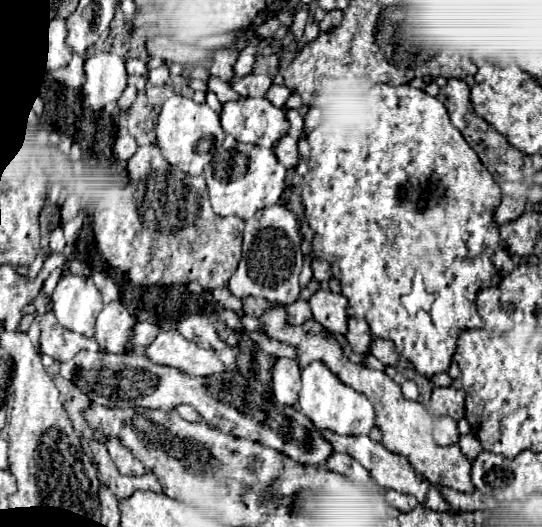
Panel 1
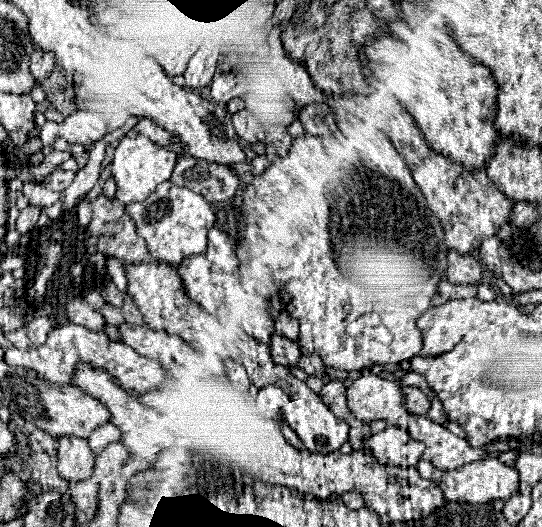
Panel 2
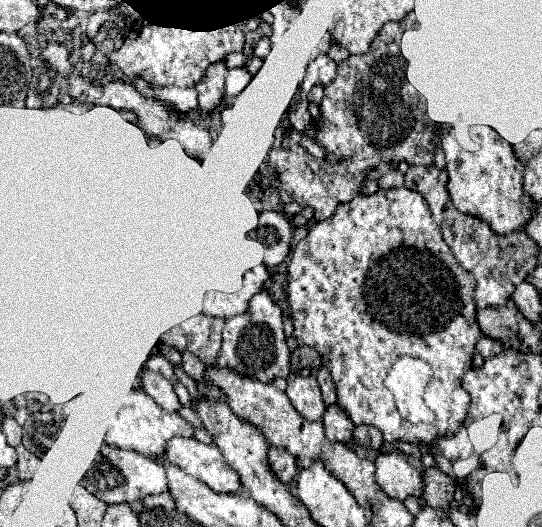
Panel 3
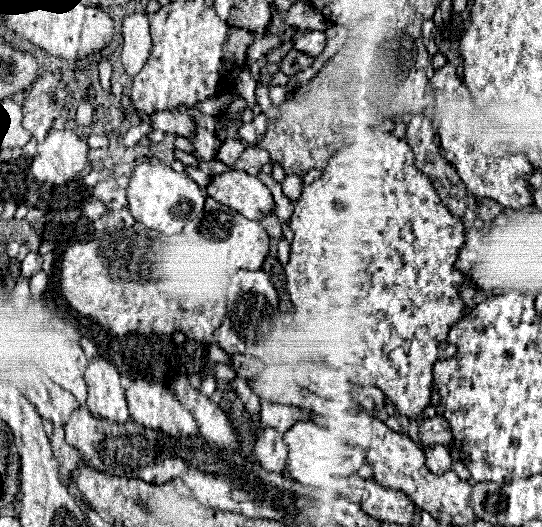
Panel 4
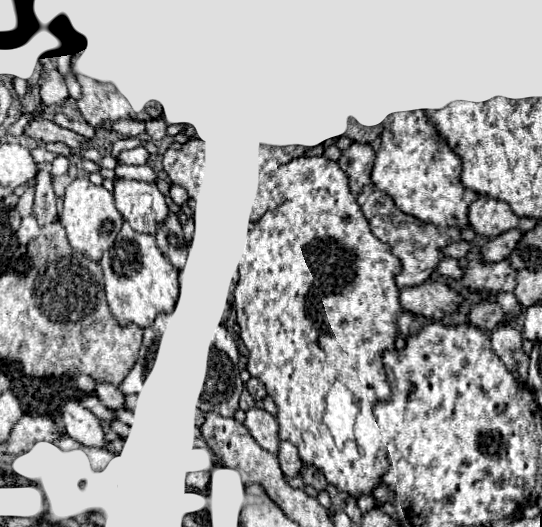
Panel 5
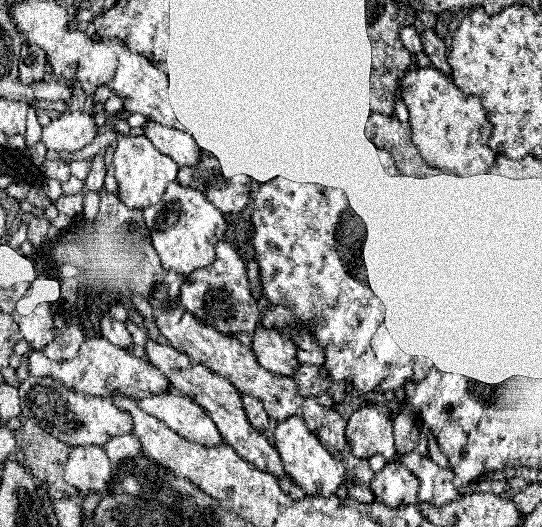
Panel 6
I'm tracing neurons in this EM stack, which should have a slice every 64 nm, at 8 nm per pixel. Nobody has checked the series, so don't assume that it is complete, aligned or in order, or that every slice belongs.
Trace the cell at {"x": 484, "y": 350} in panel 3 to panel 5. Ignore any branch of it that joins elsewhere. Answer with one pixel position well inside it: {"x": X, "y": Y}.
{"x": 408, "y": 324}

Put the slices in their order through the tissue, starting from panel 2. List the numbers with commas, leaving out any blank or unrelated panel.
2, 6, 3, 5, 1, 4

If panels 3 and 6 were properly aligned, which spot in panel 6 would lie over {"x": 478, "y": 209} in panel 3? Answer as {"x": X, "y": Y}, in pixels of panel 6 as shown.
{"x": 446, "y": 163}

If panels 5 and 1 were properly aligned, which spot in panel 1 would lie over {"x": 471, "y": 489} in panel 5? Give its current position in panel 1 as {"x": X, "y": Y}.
{"x": 536, "y": 416}

